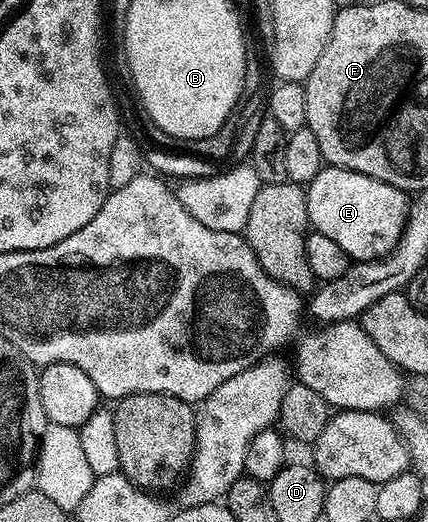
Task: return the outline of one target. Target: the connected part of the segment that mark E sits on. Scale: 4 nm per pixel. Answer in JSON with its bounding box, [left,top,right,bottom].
[305,166,411,261]

